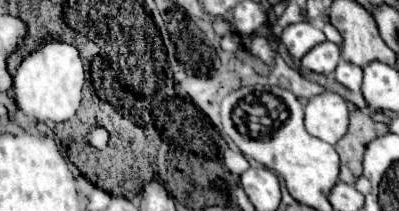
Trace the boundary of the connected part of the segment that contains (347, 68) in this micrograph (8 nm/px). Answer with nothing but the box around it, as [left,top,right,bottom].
[335,60,363,92]

